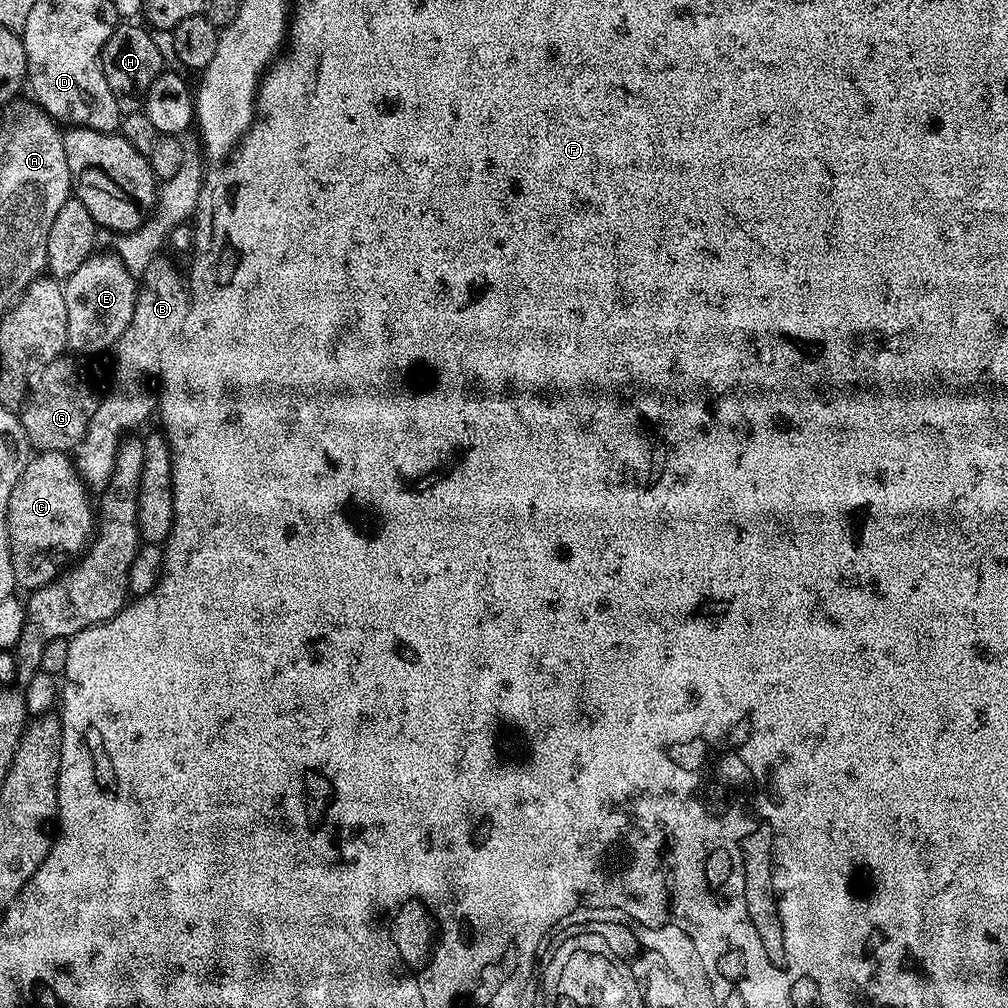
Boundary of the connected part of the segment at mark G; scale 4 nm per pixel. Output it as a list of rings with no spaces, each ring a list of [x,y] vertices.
[[[71,355],[59,356],[36,373],[27,401],[19,413],[28,435],[28,443],[41,452],[67,452],[79,449],[98,403],[98,392],[80,373]]]

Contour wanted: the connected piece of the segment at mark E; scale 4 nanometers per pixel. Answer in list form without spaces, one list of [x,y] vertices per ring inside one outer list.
[[[94,254],[89,260],[82,262],[82,266],[78,266],[78,270],[74,270],[74,274],[67,277],[66,283],[63,285],[68,348],[73,353],[104,352],[107,348],[109,351],[120,341],[126,326],[130,326],[134,318],[134,306],[136,305],[136,293],[138,291],[137,277],[121,263],[119,255],[100,255]]]

